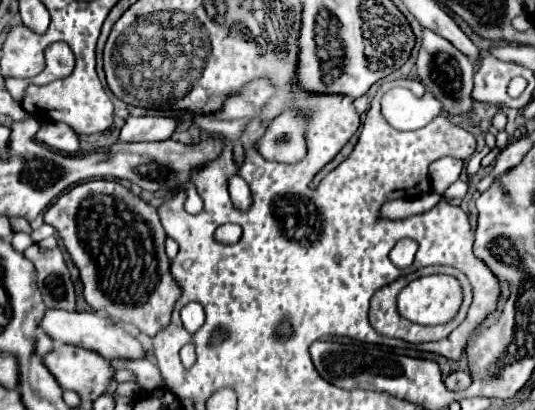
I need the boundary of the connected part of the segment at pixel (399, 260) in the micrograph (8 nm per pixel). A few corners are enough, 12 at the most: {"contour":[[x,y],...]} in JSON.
{"contour":[[401,239],[389,253],[395,266],[413,263],[418,244]]}

